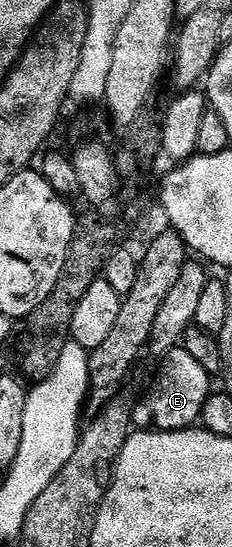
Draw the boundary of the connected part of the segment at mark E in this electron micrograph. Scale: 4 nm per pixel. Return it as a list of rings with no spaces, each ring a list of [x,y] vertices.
[[[182,346],[164,354],[159,362],[150,390],[133,405],[133,427],[160,431],[191,429],[199,421],[202,407],[212,393],[212,376]]]

